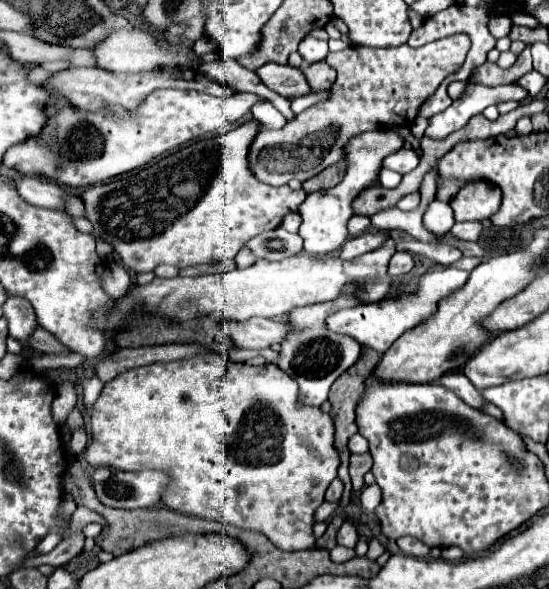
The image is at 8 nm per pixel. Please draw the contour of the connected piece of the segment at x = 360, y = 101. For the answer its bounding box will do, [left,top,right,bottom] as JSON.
[250,35,470,185]

